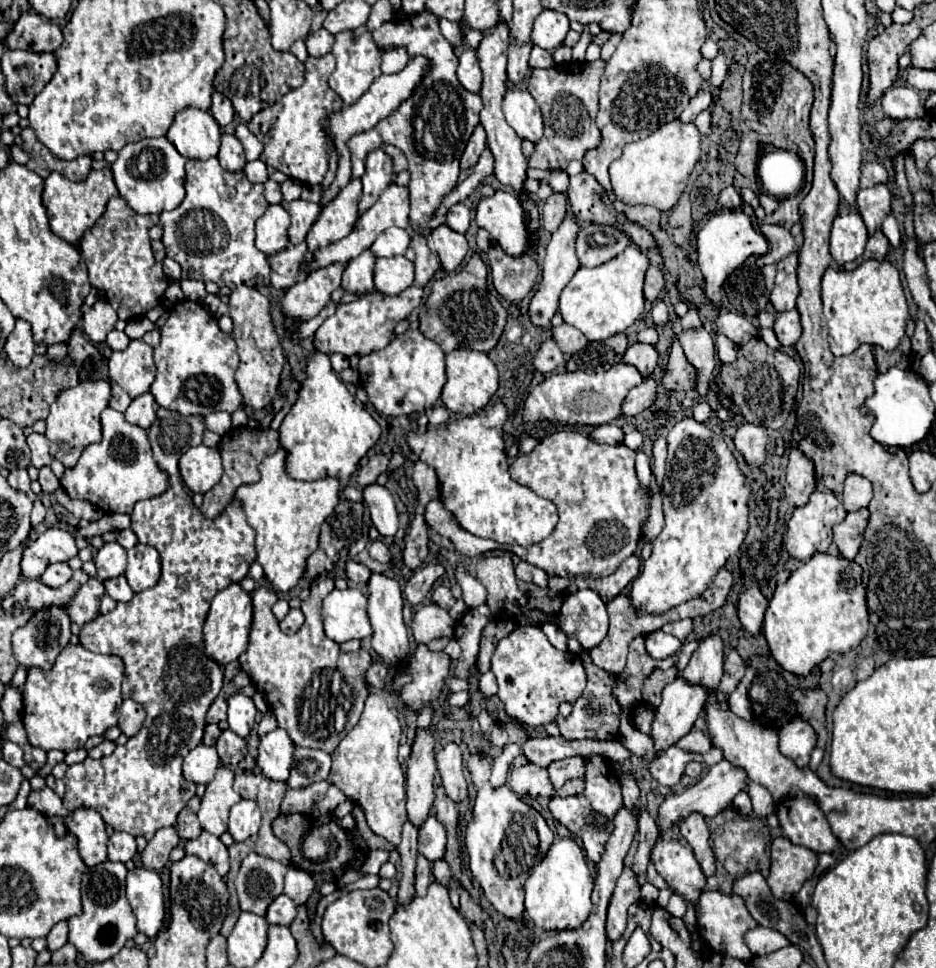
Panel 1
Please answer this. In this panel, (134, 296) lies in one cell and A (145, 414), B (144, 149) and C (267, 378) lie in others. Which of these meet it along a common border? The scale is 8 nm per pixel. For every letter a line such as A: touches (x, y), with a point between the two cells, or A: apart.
A: apart
B: touches (133, 209)
C: apart

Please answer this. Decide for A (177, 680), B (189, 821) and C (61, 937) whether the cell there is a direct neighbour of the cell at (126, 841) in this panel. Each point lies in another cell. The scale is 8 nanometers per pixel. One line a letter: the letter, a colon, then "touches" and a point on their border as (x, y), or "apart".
A: touches (126, 832)
B: apart
C: apart

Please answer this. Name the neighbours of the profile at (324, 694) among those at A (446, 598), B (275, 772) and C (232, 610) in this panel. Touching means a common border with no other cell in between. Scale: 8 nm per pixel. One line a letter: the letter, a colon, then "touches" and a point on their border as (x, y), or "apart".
A: apart
B: touches (288, 735)
C: touches (249, 628)

